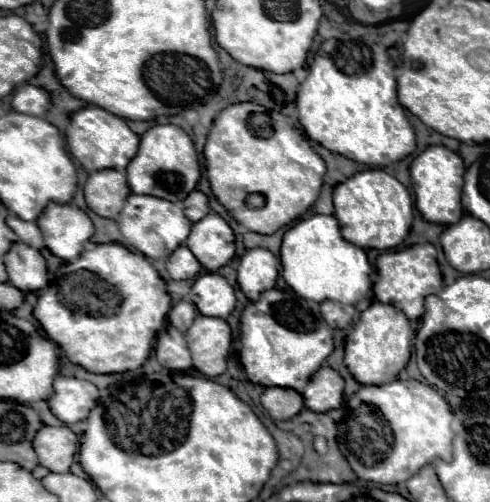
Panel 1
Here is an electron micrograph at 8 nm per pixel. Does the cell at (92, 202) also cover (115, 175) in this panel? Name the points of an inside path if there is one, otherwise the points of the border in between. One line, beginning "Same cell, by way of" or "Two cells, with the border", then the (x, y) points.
Same cell, by way of (88, 193)

